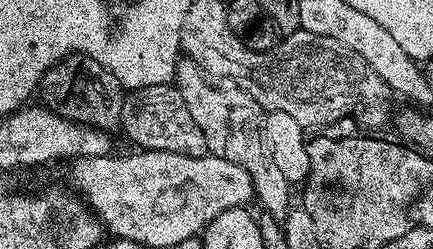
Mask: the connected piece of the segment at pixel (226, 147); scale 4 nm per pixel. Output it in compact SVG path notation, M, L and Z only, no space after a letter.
M188 57L177 60L175 86L182 95L192 120L203 131L208 154L223 157L223 161L235 161L239 169L247 169L253 182L256 202L261 202L265 206L262 208L277 220L284 220L291 210L289 204L291 184L287 181L287 177L283 177L278 156L271 146L271 139L267 134L265 108L259 105L259 101L255 101L255 97L237 90L232 85L218 85L210 81L205 72L197 66L197 62Z

